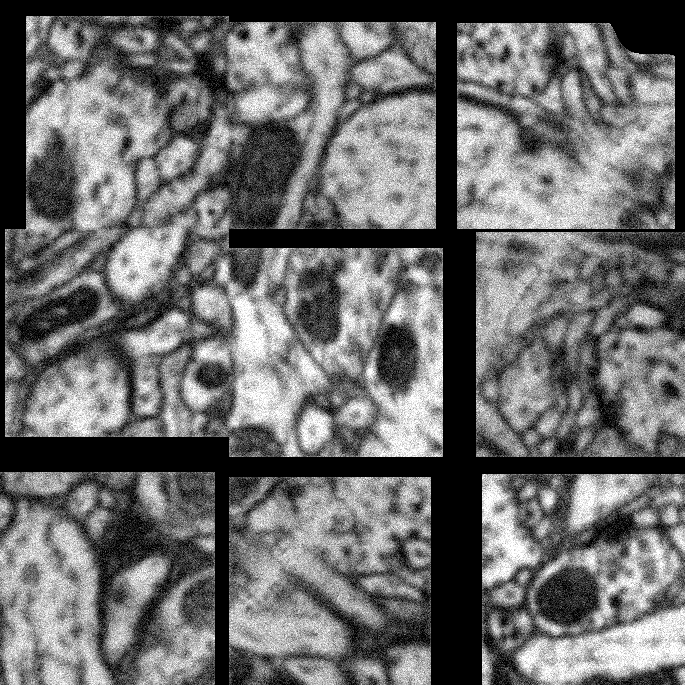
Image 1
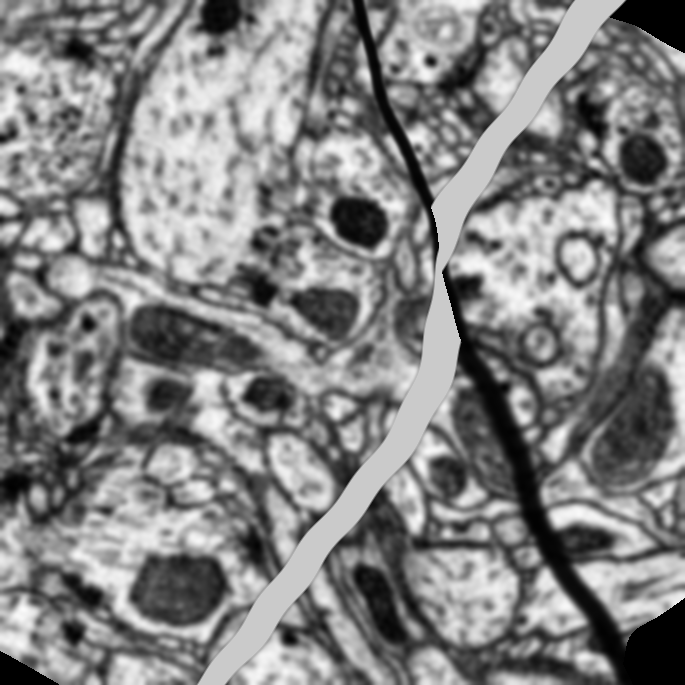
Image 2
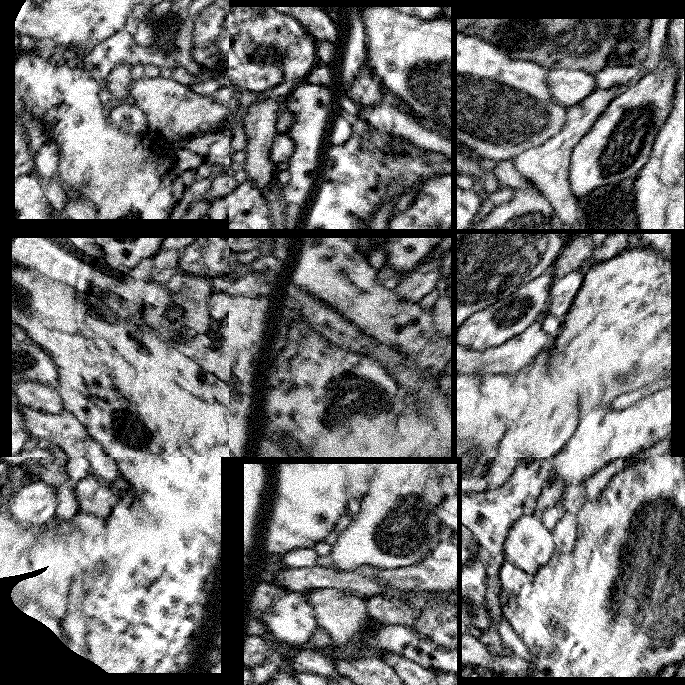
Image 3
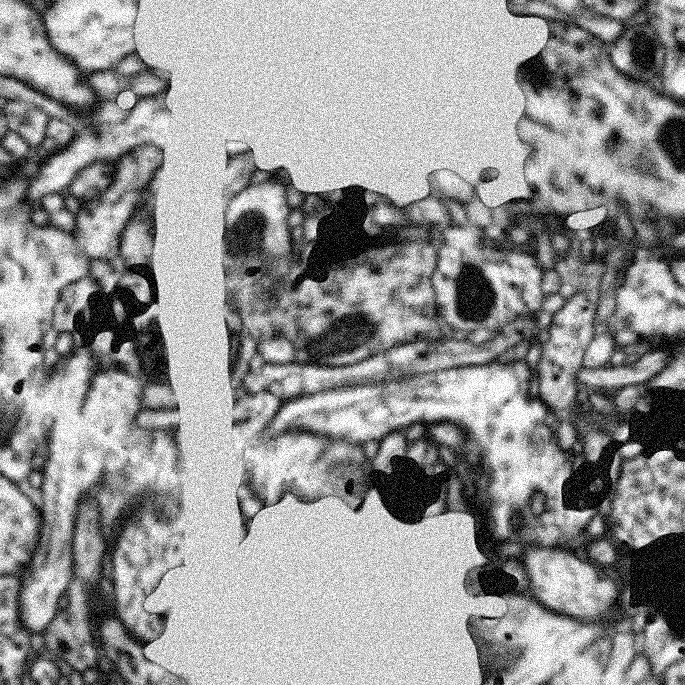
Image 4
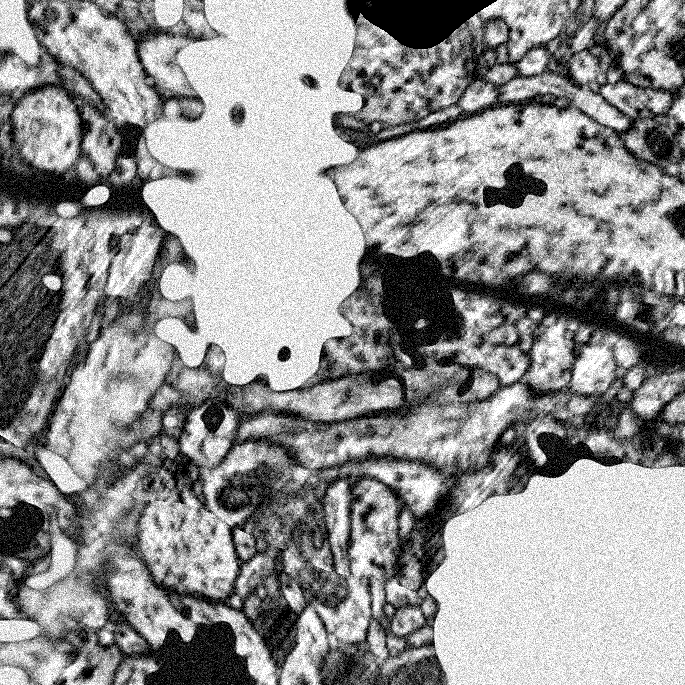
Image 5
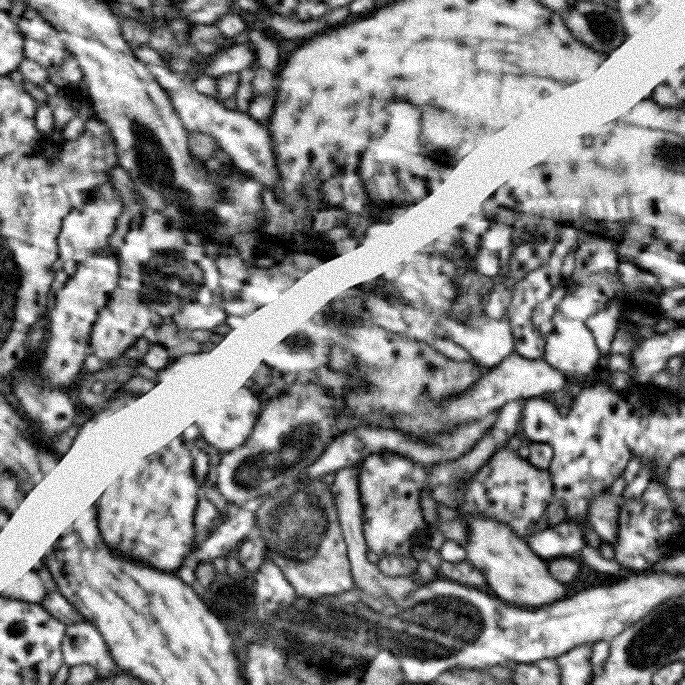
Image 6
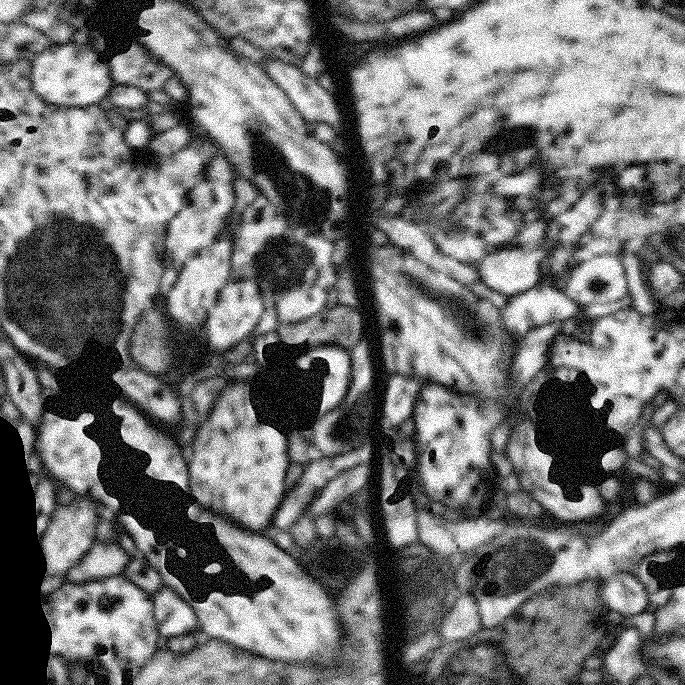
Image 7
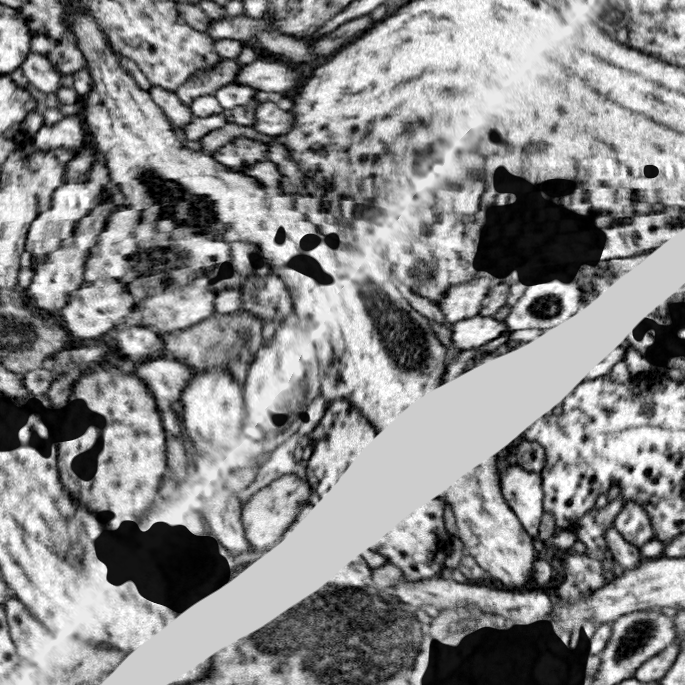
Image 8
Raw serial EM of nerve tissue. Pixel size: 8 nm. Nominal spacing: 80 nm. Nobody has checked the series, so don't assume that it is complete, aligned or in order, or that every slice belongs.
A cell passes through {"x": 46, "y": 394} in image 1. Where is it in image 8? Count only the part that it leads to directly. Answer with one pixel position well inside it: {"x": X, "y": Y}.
{"x": 110, "y": 450}

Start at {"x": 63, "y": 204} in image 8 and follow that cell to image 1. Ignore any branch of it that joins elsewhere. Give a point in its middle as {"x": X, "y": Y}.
{"x": 182, "y": 154}

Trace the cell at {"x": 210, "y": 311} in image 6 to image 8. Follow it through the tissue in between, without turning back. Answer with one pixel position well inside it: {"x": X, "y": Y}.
{"x": 166, "y": 311}

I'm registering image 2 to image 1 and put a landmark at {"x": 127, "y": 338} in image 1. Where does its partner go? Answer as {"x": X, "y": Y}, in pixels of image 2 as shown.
{"x": 412, "y": 550}

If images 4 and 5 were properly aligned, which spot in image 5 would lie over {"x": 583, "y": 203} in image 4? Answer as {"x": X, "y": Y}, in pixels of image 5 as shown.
{"x": 571, "y": 257}

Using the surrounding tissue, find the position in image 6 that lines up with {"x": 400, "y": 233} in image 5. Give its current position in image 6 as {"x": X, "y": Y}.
{"x": 355, "y": 144}

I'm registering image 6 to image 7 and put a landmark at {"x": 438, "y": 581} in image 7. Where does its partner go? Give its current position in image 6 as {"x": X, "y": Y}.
{"x": 373, "y": 628}

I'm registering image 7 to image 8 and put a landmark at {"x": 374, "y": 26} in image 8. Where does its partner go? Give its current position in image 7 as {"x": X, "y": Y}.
{"x": 445, "y": 26}

